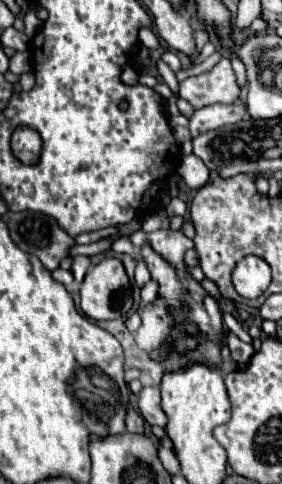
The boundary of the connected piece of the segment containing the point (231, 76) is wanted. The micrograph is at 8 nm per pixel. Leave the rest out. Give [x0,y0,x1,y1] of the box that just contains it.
[180,58,240,108]

